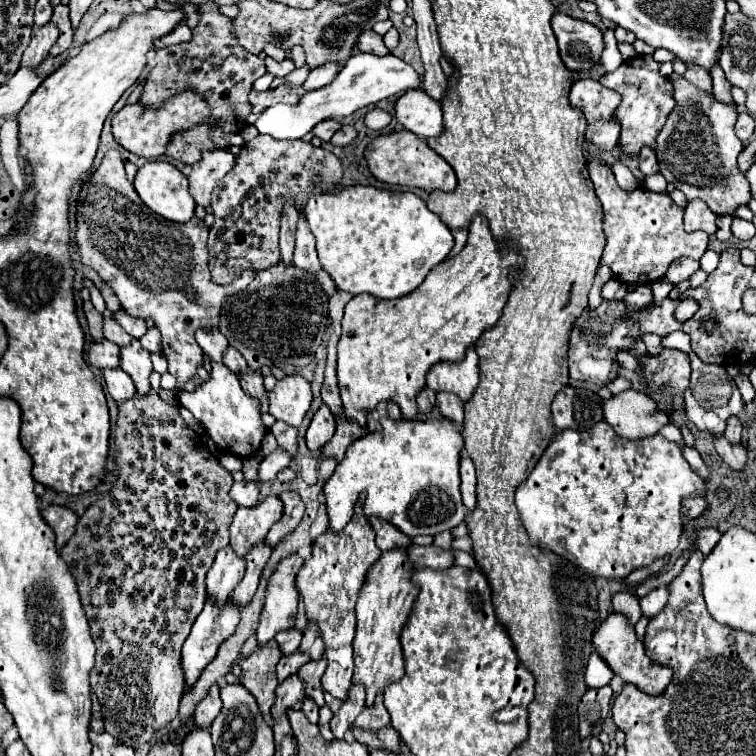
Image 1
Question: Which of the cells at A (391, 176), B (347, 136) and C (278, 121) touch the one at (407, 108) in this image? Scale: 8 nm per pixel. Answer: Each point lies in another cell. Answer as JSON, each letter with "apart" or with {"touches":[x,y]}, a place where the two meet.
{"A":{"touches":[413,133]},"B":"apart","C":{"touches":[409,89]}}

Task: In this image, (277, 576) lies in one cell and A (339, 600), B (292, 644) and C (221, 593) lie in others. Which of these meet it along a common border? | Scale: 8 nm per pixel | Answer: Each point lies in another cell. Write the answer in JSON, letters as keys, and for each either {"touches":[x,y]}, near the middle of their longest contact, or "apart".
{"A":{"touches":[295,580]},"B":{"touches":[282,631]},"C":"apart"}

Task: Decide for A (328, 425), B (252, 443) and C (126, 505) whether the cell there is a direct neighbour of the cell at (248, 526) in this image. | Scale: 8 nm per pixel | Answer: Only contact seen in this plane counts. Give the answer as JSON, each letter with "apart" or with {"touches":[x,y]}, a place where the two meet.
{"A":"apart","B":"apart","C":{"touches":[230,525]}}

